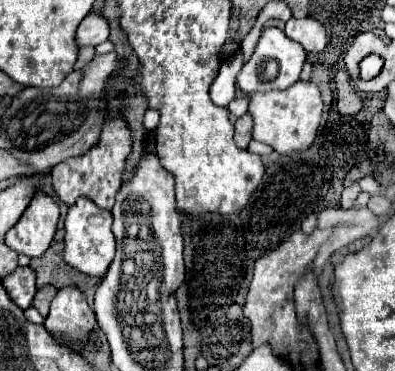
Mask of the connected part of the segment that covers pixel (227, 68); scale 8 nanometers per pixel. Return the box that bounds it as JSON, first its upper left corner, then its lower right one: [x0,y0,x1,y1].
[209,51,243,107]

